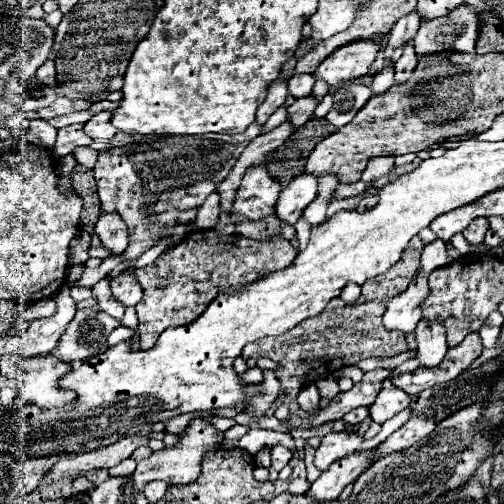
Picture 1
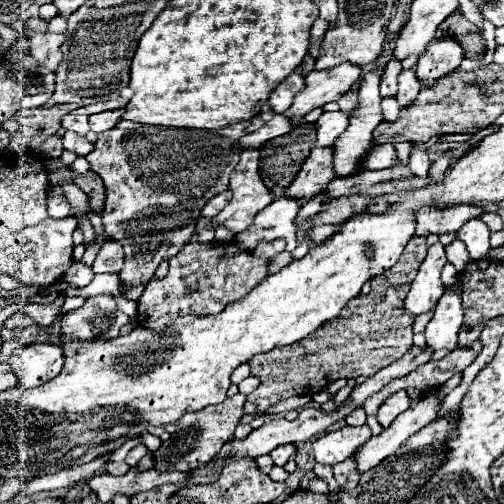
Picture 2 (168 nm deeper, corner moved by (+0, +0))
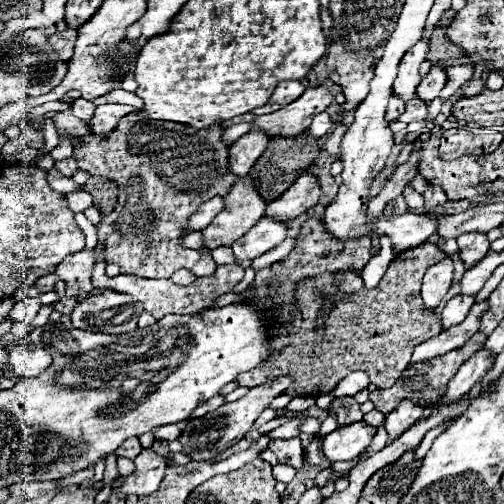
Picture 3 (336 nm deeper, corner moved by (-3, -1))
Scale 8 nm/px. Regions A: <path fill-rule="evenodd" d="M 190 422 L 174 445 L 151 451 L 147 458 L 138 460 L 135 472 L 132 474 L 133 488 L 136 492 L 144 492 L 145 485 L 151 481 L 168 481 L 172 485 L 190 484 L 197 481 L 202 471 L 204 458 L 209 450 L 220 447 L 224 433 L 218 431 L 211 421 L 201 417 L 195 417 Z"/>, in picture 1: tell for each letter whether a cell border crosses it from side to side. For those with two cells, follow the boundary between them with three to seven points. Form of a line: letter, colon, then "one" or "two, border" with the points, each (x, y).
A: one

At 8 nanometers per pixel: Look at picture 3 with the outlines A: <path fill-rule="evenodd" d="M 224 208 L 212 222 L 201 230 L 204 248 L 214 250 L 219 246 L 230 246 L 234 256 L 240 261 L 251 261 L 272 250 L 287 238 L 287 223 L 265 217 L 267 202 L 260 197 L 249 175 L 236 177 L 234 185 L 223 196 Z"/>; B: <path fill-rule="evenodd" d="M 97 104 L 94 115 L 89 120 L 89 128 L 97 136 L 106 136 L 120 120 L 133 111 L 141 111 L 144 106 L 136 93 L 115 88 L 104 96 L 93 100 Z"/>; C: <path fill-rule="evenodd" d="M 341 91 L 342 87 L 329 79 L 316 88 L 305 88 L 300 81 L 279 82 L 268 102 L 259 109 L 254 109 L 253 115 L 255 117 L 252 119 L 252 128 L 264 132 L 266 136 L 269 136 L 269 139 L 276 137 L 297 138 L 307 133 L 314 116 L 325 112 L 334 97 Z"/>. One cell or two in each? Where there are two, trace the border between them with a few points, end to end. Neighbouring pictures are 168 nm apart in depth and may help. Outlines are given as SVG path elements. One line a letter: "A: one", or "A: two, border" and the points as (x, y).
A: two, border (264, 217), (255, 223), (231, 247)
B: two, border (97, 105), (101, 103), (125, 103), (131, 105), (135, 110)
C: two, border (305, 88), (301, 94), (286, 105), (270, 113), (255, 115)

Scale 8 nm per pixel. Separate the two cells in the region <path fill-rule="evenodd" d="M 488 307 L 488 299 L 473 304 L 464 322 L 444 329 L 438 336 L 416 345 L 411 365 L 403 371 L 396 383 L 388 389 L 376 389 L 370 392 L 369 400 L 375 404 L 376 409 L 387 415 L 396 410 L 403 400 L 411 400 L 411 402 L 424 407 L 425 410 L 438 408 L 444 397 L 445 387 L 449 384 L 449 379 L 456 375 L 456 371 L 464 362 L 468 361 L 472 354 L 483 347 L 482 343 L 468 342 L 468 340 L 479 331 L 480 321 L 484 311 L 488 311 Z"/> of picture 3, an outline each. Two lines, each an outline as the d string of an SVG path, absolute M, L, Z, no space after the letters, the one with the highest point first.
M488 299L473 304L466 315L464 322L444 329L438 336L432 337L420 345L416 345L412 354L411 365L418 362L428 361L429 358L442 356L450 350L461 348L463 344L468 343L480 328L480 321L484 311L488 311Z
M468 342L463 344L461 348L450 350L450 352L442 356L435 356L434 358L429 358L428 361L409 365L390 388L371 391L369 400L384 415L396 410L399 403L403 400L411 400L411 402L424 407L425 410L438 408L444 397L445 387L449 384L449 379L453 378L460 366L467 362L468 358L475 354L476 351L482 349L482 347L482 343Z

